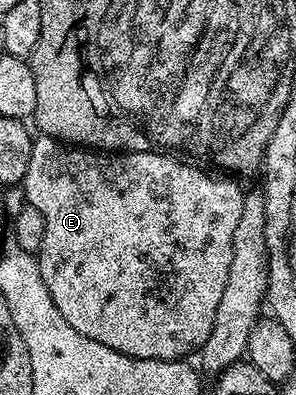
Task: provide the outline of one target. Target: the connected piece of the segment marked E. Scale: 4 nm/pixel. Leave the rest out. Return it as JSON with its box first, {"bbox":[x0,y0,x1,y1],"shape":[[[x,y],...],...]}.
{"bbox":[21,134,245,359],"shape":[[[40,134],[32,142],[31,152],[29,153],[29,169],[25,169],[25,177],[21,186],[26,202],[37,209],[45,221],[44,240],[41,241],[41,247],[37,254],[41,277],[45,277],[45,286],[49,288],[49,297],[53,297],[53,305],[57,305],[57,309],[61,309],[61,317],[65,317],[65,321],[69,321],[69,325],[73,325],[73,329],[77,329],[77,333],[85,333],[85,337],[89,337],[93,341],[101,341],[101,345],[109,345],[109,349],[117,349],[117,353],[125,353],[134,359],[183,359],[187,357],[190,351],[198,352],[202,348],[205,337],[209,337],[209,329],[213,329],[213,317],[217,317],[217,305],[221,301],[221,292],[225,289],[225,280],[229,277],[229,261],[233,261],[233,233],[237,230],[237,221],[241,221],[241,209],[243,208],[243,196],[245,194],[244,188],[239,188],[231,180],[234,178],[219,177],[223,179],[214,179],[211,175],[214,174],[208,173],[198,165],[192,165],[174,154],[161,151],[100,153],[94,149],[84,149],[68,145],[58,139],[50,139],[45,134]]]}

